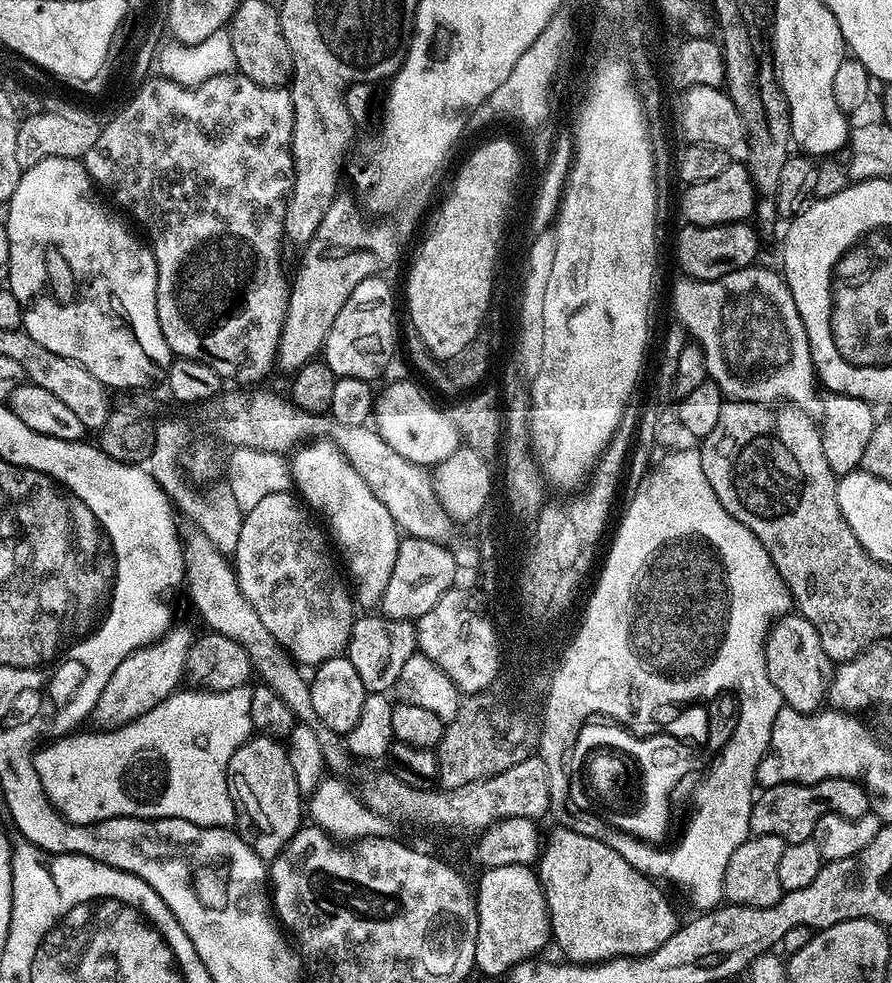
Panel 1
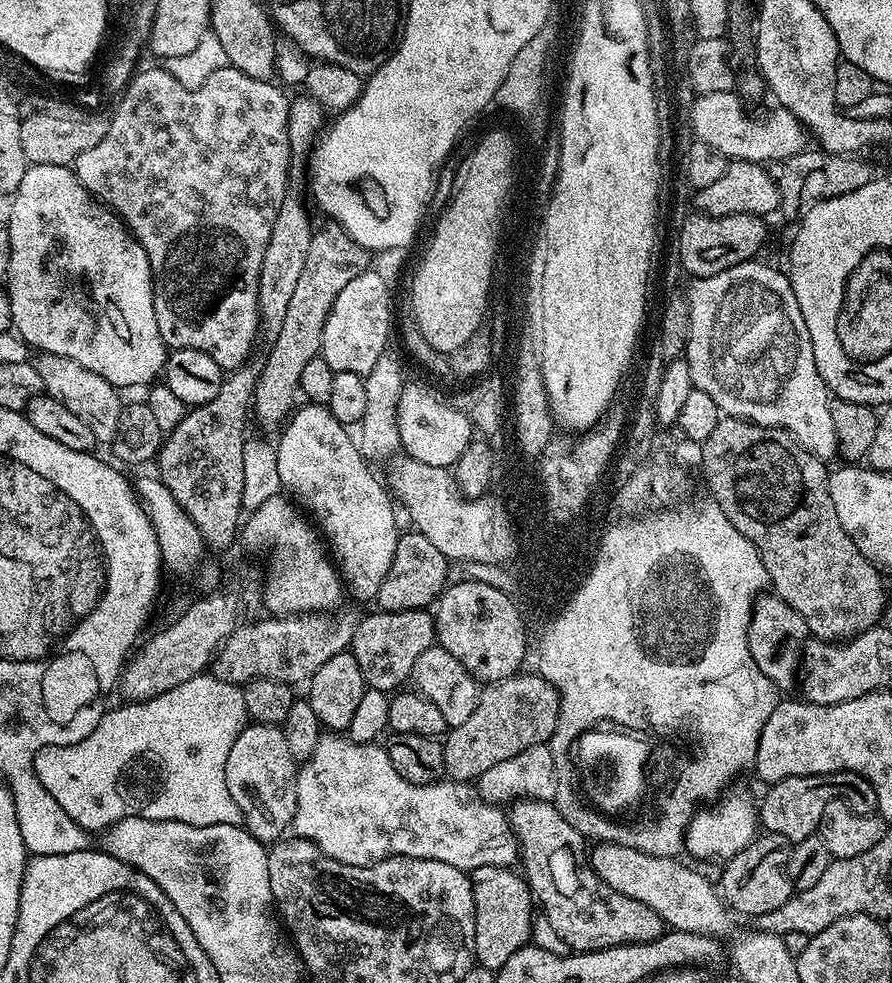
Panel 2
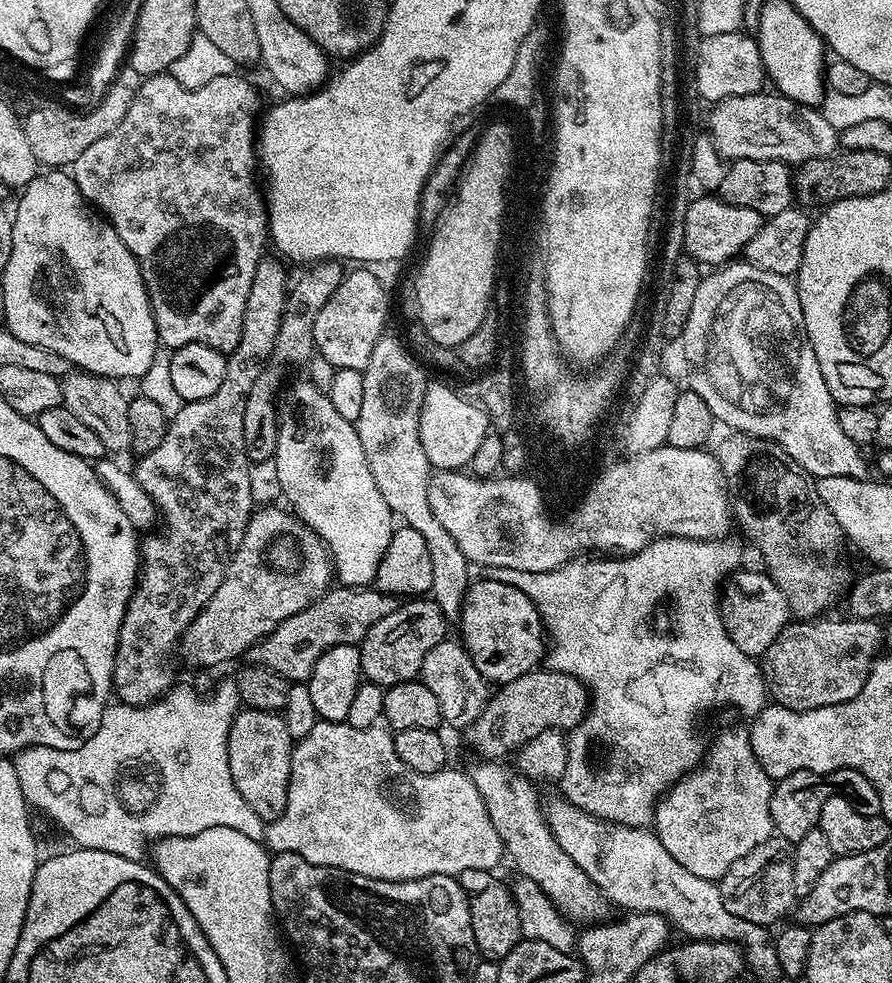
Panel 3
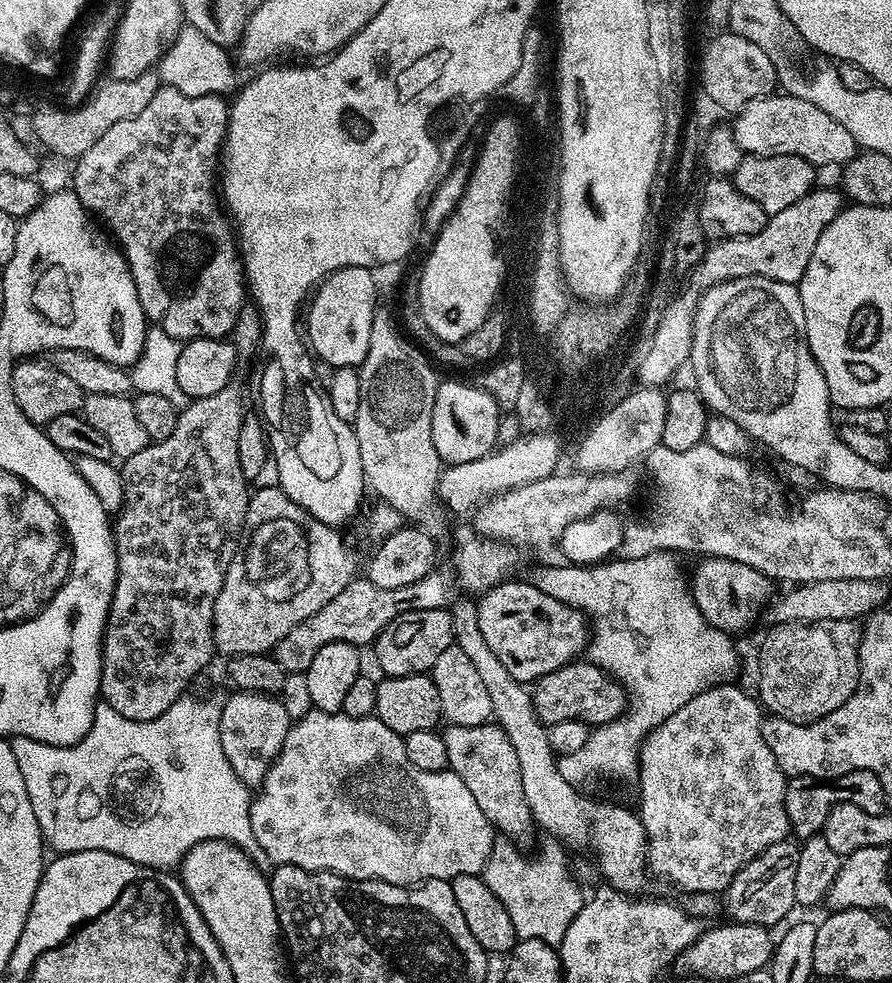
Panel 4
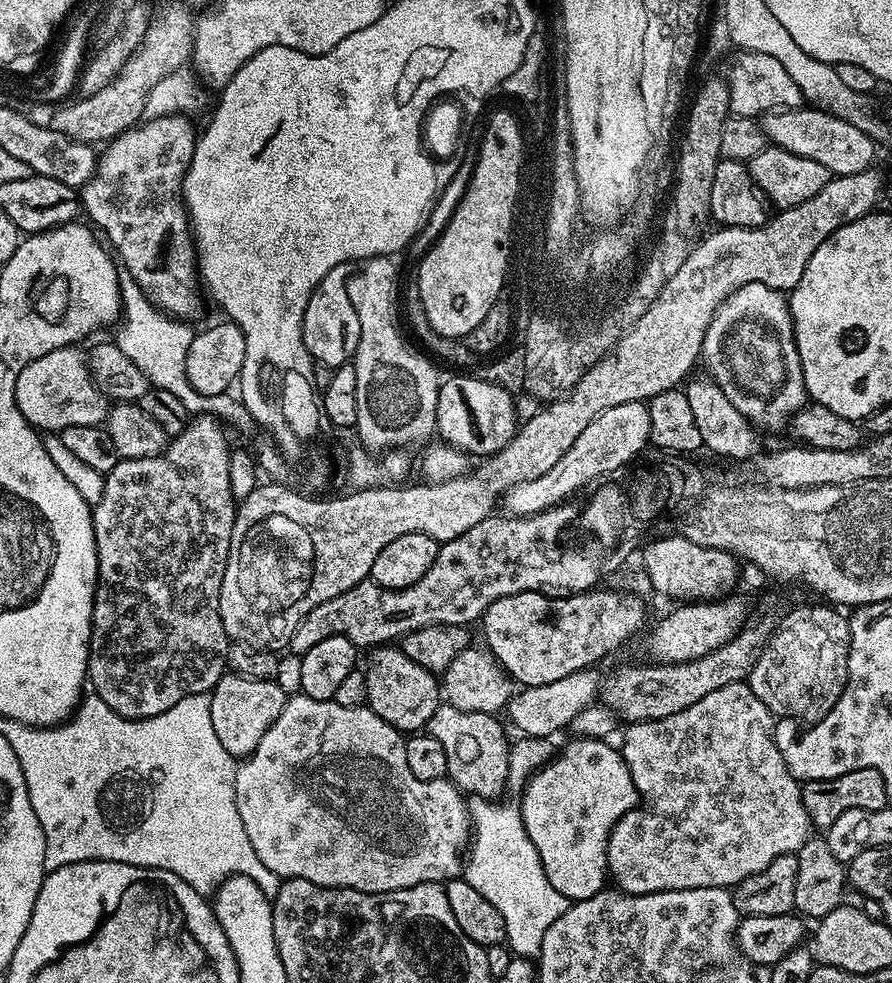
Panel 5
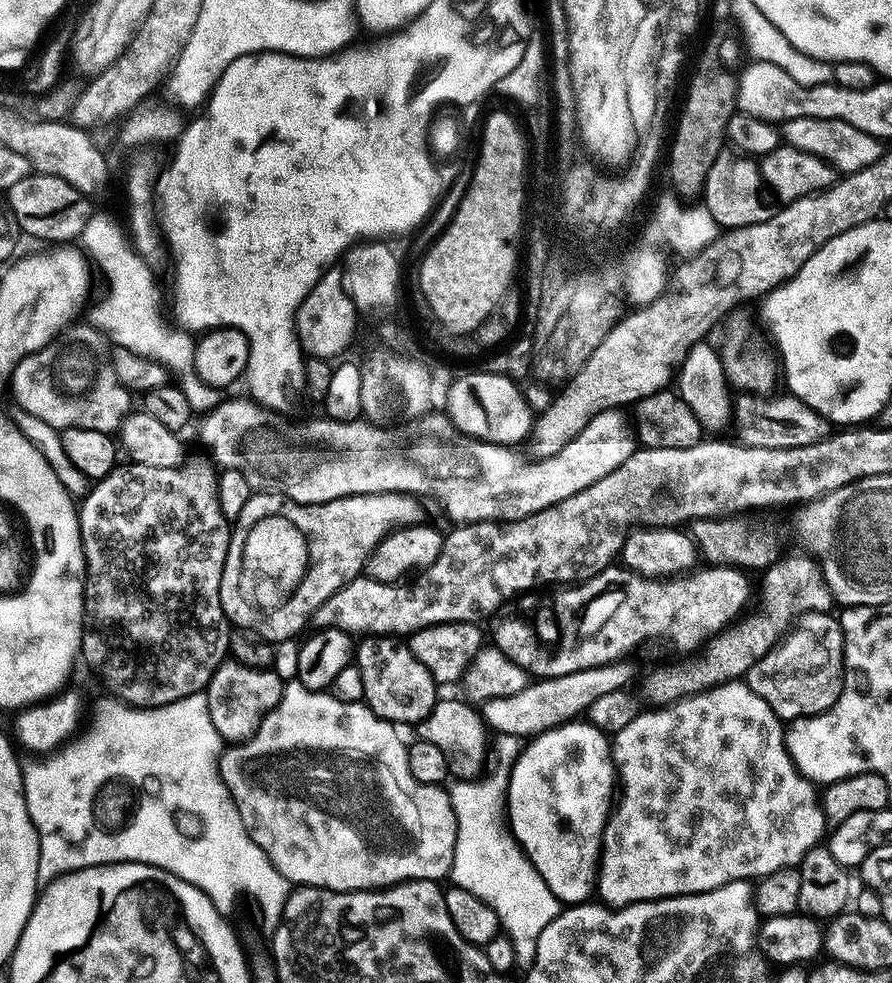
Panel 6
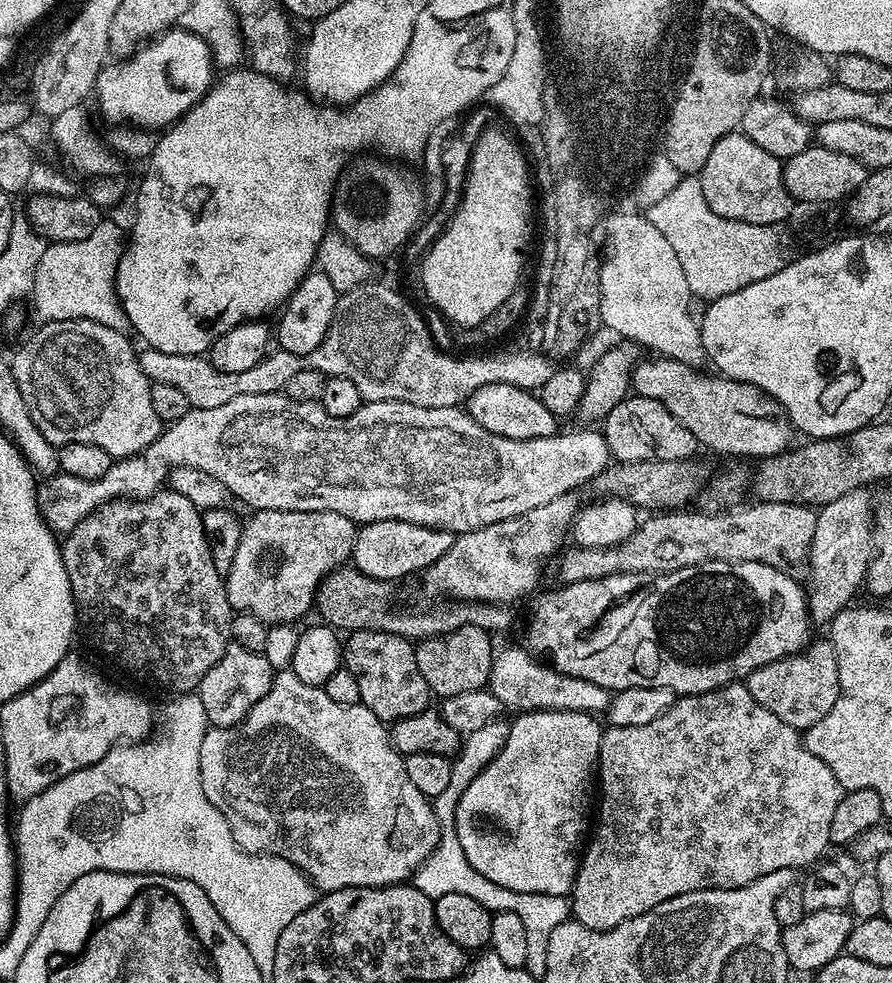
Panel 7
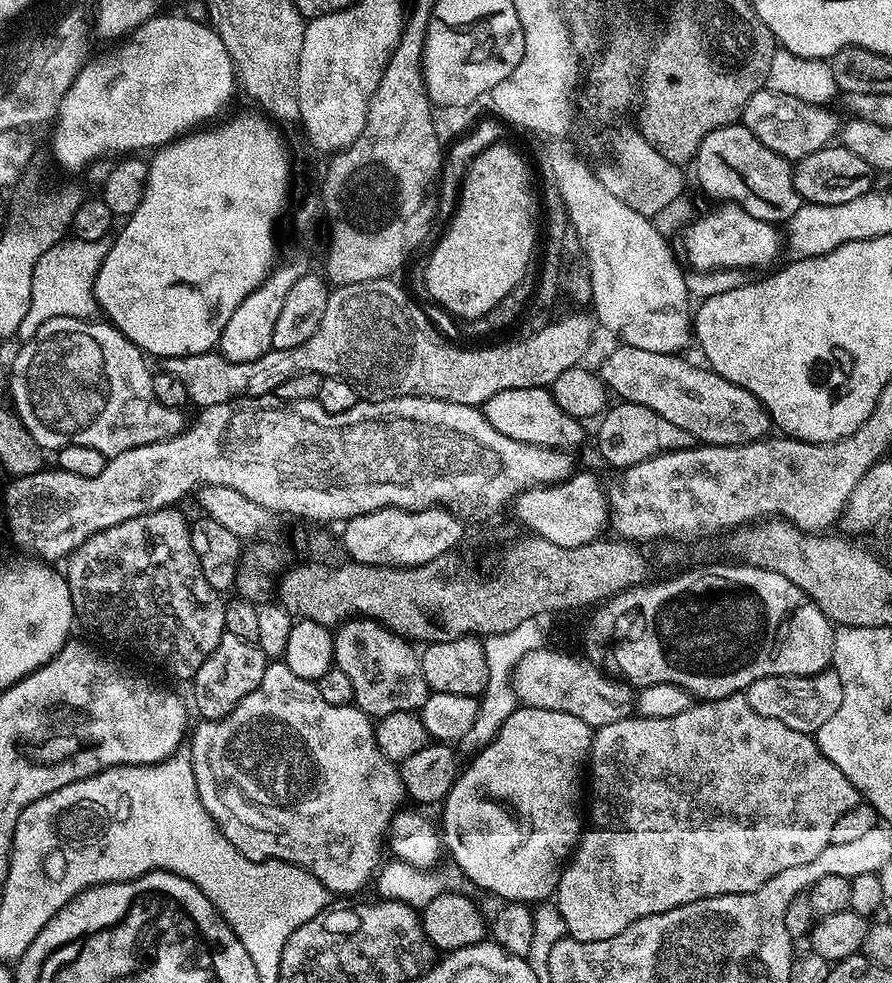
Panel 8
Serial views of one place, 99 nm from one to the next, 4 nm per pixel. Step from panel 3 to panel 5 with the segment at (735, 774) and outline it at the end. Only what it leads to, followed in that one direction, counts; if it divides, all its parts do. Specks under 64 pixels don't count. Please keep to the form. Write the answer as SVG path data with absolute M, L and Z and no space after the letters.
M747 682L723 686L720 690L711 691L694 706L686 706L686 710L678 710L678 714L670 714L670 718L661 720L641 720L627 725L622 743L622 755L630 774L634 778L638 803L635 808L619 820L612 828L608 839L608 874L619 891L627 892L630 896L638 894L654 894L670 890L690 890L691 888L726 888L735 889L750 874L758 874L758 870L766 870L770 862L779 856L790 856L810 839L813 831L812 820L804 805L800 793L801 781L795 780L782 758L776 745L776 729L772 711L761 702L752 692Z

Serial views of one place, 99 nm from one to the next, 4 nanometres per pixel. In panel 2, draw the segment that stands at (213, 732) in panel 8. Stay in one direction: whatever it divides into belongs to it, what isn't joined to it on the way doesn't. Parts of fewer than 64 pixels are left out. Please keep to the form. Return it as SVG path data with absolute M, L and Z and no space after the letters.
M324 734L321 735L318 746L314 750L314 754L306 761L303 761L302 767L296 774L296 813L292 819L291 831L297 837L309 840L311 844L315 844L316 851L324 856L334 858L343 864L350 866L362 866L367 868L369 864L378 860L387 860L394 856L409 856L415 860L437 860L438 862L446 862L446 866L454 866L461 870L471 870L473 868L481 868L482 866L512 866L518 860L518 845L516 835L512 833L512 825L508 823L508 818L503 807L495 804L485 804L479 795L474 794L473 789L464 782L453 782L451 779L445 778L435 784L415 784L406 778L402 778L402 774L398 774L398 770L394 770L394 766L388 757L387 747L381 746L379 743L359 744L353 740L349 740L344 734Z

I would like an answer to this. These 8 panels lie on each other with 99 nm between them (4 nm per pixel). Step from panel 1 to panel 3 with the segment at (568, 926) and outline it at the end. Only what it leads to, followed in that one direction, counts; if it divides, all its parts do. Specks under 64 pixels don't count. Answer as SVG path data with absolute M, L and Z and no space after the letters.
M481 759L480 764L470 768L472 785L484 800L494 830L504 839L507 859L516 863L521 877L532 880L554 902L564 919L578 926L599 924L610 909L610 901L586 873L575 864L574 859L562 850L551 832L542 807L542 799L536 794L537 785L521 776L515 767L507 763Z

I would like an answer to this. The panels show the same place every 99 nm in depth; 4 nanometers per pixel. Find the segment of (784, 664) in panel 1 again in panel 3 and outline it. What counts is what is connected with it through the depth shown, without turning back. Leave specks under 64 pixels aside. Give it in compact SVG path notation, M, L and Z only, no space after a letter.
M742 568L734 572L720 598L721 616L731 640L744 654L753 658L763 657L792 618L789 600L782 590L768 573L759 571Z

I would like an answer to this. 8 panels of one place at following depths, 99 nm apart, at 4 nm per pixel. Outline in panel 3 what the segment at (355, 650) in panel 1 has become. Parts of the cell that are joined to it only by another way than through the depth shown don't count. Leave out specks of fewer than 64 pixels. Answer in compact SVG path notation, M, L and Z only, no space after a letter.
M412 598L386 614L382 622L374 622L358 647L360 670L369 684L380 684L385 690L407 680L415 680L422 670L422 662L430 649L438 646L448 635L449 621L444 611L431 598Z

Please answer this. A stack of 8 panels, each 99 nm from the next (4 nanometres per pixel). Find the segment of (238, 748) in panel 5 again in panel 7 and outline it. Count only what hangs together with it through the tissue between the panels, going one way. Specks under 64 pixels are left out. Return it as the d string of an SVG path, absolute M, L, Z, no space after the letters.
M229 643L219 662L208 671L206 678L202 678L198 689L202 710L209 725L214 728L234 728L243 724L249 710L262 698L266 698L273 675L274 670L270 662L266 662L264 653L251 652Z

